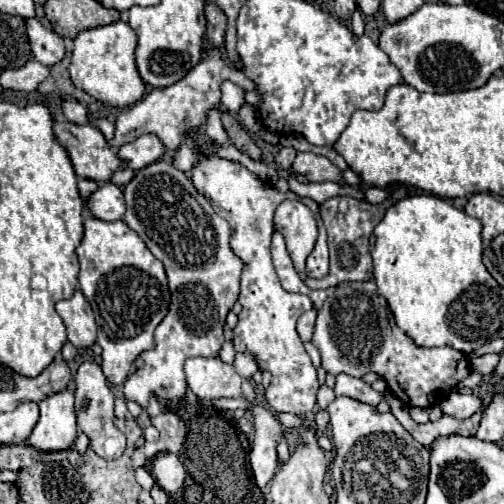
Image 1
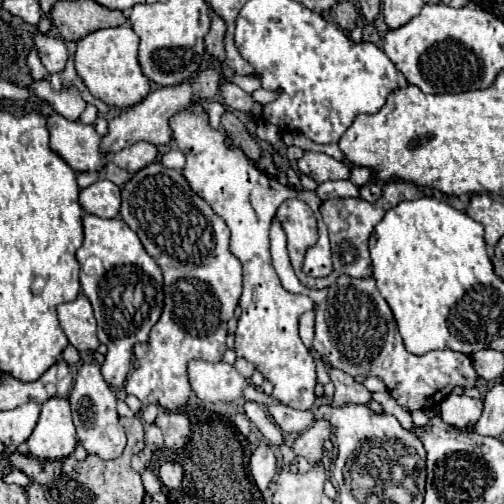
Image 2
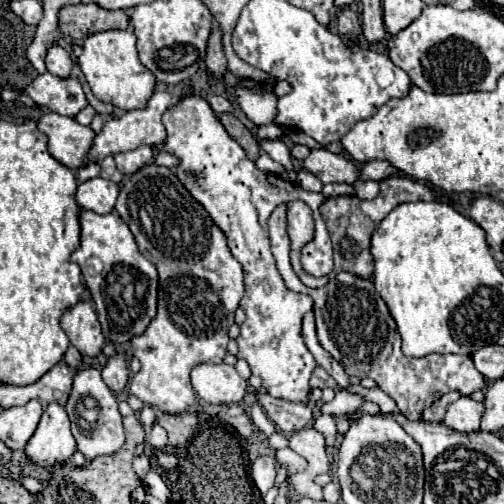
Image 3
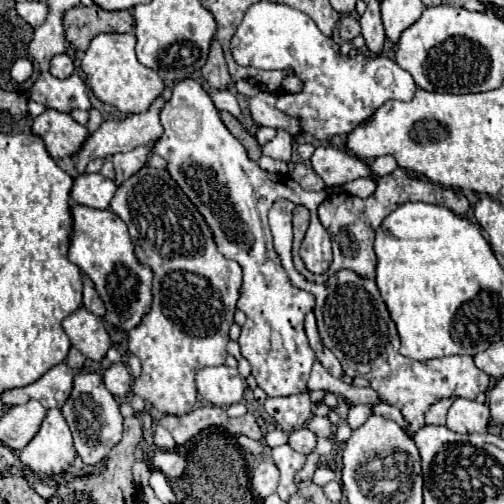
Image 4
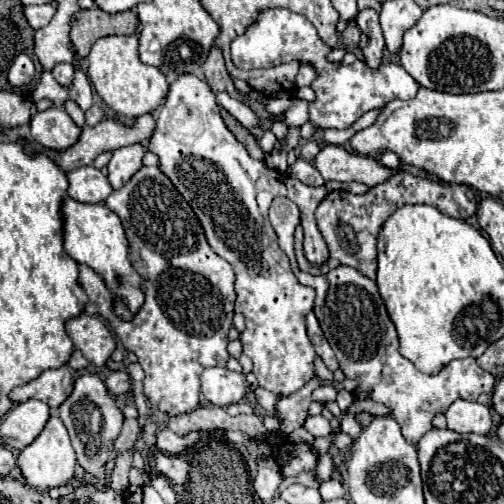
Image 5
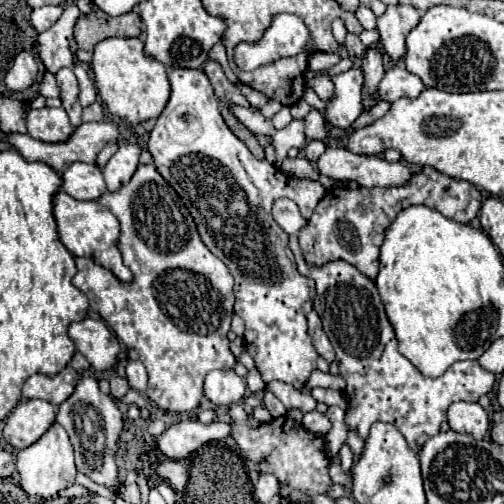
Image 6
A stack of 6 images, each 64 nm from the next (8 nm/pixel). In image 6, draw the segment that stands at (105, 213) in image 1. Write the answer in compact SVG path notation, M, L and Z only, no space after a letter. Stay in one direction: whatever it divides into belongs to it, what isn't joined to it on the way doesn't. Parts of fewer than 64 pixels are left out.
M76 162L62 174L62 190L76 200L98 200L106 194L102 170L96 164Z

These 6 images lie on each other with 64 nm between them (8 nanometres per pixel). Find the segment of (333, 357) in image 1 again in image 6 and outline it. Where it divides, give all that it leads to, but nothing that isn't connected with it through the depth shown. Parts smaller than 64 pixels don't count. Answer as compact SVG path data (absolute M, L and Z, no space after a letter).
M278 198L272 204L272 218L290 238L288 248L296 258L298 272L316 282L314 310L322 318L324 332L336 350L340 376L346 380L346 396L352 404L352 410L346 412L348 428L358 430L358 434L366 438L374 422L392 422L408 440L410 448L420 452L426 438L440 430L452 402L478 402L482 394L492 392L496 376L480 368L476 360L456 362L438 378L420 374L420 370L398 352L398 340L380 302L376 284L344 260L330 262L322 268L310 268L298 246L298 230L304 228L306 222L292 200Z

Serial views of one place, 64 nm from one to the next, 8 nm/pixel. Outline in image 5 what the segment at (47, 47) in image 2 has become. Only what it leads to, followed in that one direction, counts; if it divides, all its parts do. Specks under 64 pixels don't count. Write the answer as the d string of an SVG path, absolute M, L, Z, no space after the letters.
M56 64L56 68L52 68L52 76L60 84L70 84L74 78L74 66L72 64Z

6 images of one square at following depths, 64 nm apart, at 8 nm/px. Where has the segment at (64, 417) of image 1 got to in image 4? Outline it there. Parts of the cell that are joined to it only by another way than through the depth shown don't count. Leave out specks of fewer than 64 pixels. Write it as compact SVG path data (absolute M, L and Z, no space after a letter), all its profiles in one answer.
M50 408L38 434L20 452L20 460L42 480L46 480L54 474L66 472L74 458L76 450L72 444L72 432L68 424L64 424L60 408Z

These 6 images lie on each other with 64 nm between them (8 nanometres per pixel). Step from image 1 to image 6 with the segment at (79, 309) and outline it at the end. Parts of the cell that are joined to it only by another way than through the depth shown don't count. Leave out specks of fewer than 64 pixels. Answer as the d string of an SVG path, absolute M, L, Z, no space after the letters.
M84 318L80 322L72 322L68 326L68 336L76 344L76 350L84 354L84 358L92 364L92 368L110 370L116 364L120 342L110 332L106 322L96 318Z

